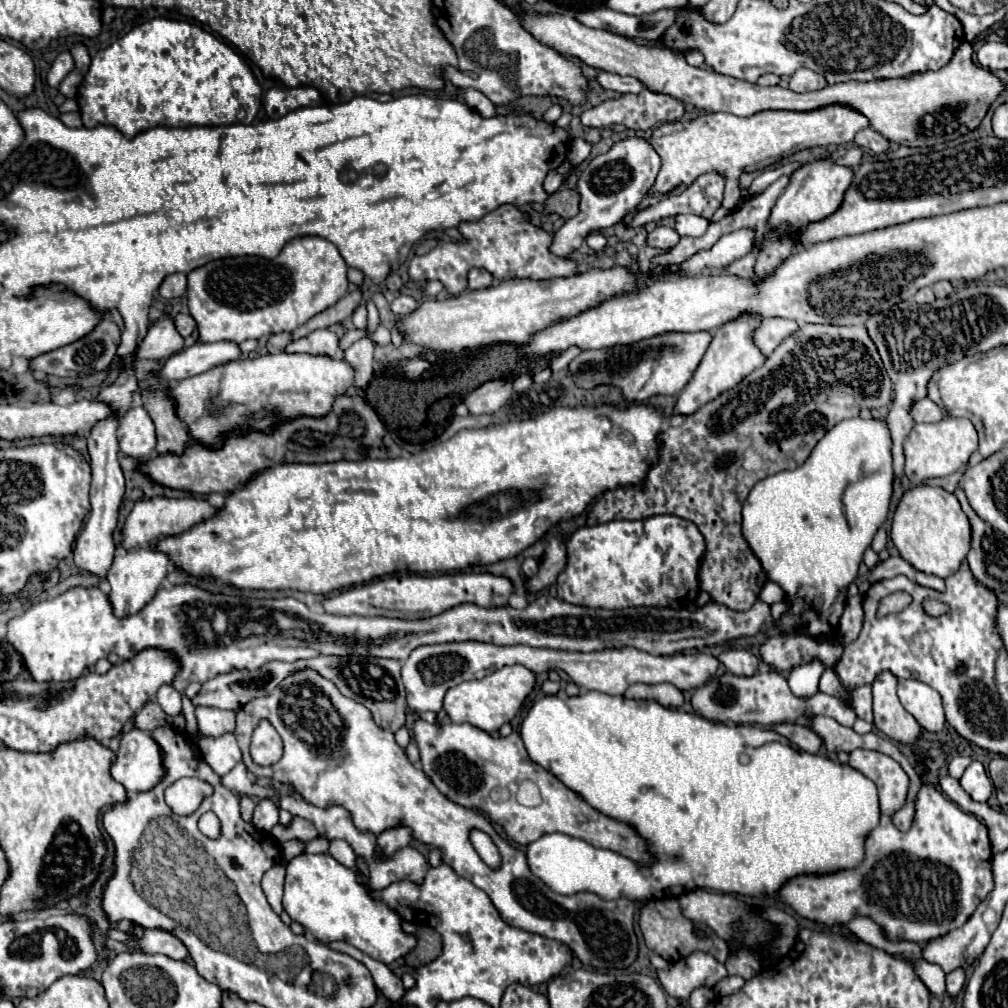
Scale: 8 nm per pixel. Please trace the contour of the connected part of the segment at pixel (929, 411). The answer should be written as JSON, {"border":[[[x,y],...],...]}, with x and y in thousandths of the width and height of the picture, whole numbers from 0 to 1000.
{"border":[[[923,395],[913,397],[913,401],[909,401],[905,411],[907,411],[909,419],[933,419],[933,417],[940,415],[940,411],[931,401],[927,401]]]}

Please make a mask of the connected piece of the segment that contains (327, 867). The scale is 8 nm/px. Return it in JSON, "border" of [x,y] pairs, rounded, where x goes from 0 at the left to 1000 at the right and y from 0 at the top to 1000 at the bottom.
{"border":[[[298,847],[284,859],[282,903],[317,935],[341,933],[367,950],[389,956],[413,938],[413,929],[399,923],[399,911],[379,893],[371,891],[363,877],[355,873],[355,865],[337,857],[327,847]]]}

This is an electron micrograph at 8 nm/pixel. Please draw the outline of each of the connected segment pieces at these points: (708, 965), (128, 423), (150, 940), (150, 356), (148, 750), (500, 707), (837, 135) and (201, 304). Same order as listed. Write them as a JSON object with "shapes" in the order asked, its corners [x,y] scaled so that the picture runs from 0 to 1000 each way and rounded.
{"shapes":[[[[694,942],[673,954],[665,954],[661,962],[651,962],[655,978],[673,994],[681,994],[690,980],[708,980],[710,974],[722,968],[718,956]]],[[[133,403],[121,413],[115,431],[119,437],[119,446],[129,454],[147,454],[155,444],[153,421],[141,403]]],[[[109,921],[107,924],[108,931],[123,935],[125,940],[129,942],[139,942],[145,946],[163,946],[171,952],[185,952],[187,942],[175,929],[169,925],[159,925],[159,923],[145,923],[141,929],[127,929],[115,921]]],[[[159,317],[147,325],[145,333],[137,341],[131,357],[165,357],[179,349],[183,335],[175,329],[171,317]]],[[[131,722],[121,730],[109,768],[127,788],[143,786],[159,776],[159,770],[163,770],[163,762],[159,762],[159,742],[155,742],[147,726]]],[[[516,659],[500,661],[492,667],[488,667],[486,671],[482,671],[480,675],[466,675],[466,677],[454,679],[452,683],[446,683],[440,692],[440,704],[450,718],[464,716],[480,726],[490,728],[496,724],[498,718],[506,716],[512,710],[518,696],[528,687],[530,679],[532,679],[532,671],[528,665],[524,665]]],[[[821,103],[802,111],[758,109],[742,117],[722,111],[702,111],[685,120],[662,121],[652,127],[645,143],[657,157],[657,167],[649,187],[643,190],[665,190],[677,183],[687,183],[698,171],[712,171],[720,179],[718,206],[726,208],[732,200],[732,175],[759,168],[795,149],[808,145],[833,145],[847,139],[849,131],[863,125],[863,119],[841,103]]],[[[302,234],[288,238],[280,250],[266,258],[256,254],[236,254],[206,260],[187,272],[187,306],[196,321],[196,339],[232,339],[238,341],[246,335],[260,335],[278,329],[292,329],[315,310],[327,306],[345,292],[343,260],[335,246],[317,236]]]]}

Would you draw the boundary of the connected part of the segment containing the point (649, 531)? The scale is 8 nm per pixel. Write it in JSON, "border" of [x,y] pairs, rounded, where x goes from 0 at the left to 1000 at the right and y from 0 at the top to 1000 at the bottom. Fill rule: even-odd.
{"border":[[[645,512],[639,516],[607,516],[601,520],[577,522],[562,538],[562,563],[554,571],[554,593],[581,603],[625,603],[659,601],[681,603],[694,589],[692,565],[700,548],[700,538],[690,520],[675,512]]]}

